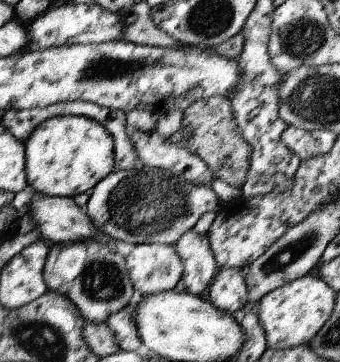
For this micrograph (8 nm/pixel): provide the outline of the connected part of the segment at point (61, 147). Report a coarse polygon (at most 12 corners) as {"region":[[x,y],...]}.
{"region":[[55,116],[24,141],[27,183],[74,198],[114,167],[98,121]]}

